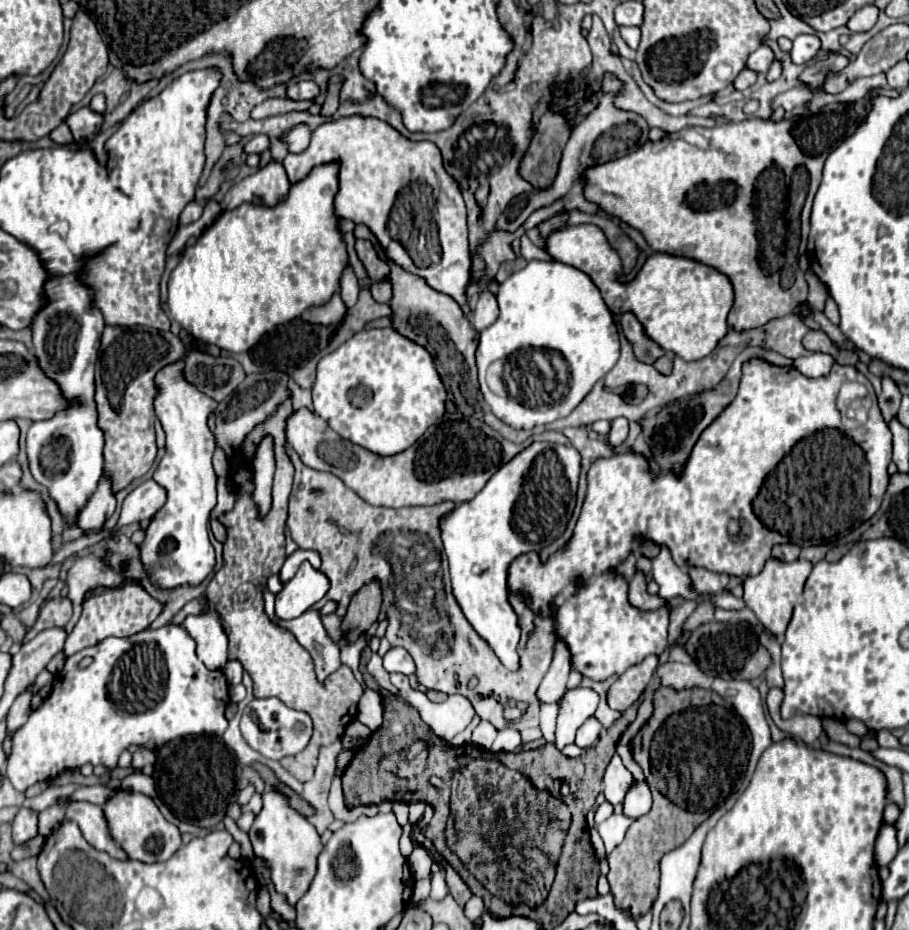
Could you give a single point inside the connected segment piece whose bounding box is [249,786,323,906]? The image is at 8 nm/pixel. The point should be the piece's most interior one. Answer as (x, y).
(283, 840)

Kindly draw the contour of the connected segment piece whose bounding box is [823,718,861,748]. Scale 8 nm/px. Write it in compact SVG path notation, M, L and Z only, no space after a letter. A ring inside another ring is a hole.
M825 718L825 720L823 720L823 728L825 728L825 732L829 734L829 738L831 738L831 740L841 742L841 744L847 744L847 746L851 746L851 748L857 748L857 746L859 746L859 742L861 742L861 738L859 738L859 736L849 734L849 732L845 730L845 726L843 726L843 724L839 724L839 722L835 722L835 720Z

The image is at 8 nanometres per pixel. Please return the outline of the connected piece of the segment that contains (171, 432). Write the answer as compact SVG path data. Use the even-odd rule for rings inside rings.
M165 366L165 370L161 370L157 374L157 386L159 386L159 394L155 398L155 412L167 434L167 452L161 458L161 462L153 474L153 480L159 482L161 486L165 486L167 502L151 518L147 536L145 536L143 544L139 546L141 562L149 574L149 580L157 588L169 590L169 588L177 588L177 586L199 586L215 568L215 548L209 540L209 516L217 504L217 490L215 490L217 476L215 476L213 464L211 464L215 442L213 442L213 434L207 426L207 420L213 414L213 410L217 408L217 402L211 400L209 396L201 394L189 382L185 382L185 378L181 378L181 366Z

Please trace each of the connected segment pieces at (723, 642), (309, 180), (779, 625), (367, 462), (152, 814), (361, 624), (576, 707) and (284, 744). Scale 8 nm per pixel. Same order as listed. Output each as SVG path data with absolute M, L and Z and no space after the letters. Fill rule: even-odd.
M709 622L705 626L699 626L685 642L685 648L707 676L719 676L723 680L753 680L761 676L771 662L769 652L759 644L755 630L747 622Z
M325 162L325 164L319 164L315 168L311 168L311 172L291 184L289 188L289 194L285 198L285 202L279 202L275 206L263 206L263 204L251 204L251 202L245 202L241 206L237 206L235 210L227 210L227 212L221 212L213 226L209 226L193 246L187 246L181 254L181 260L179 264L175 266L175 270L171 272L171 278L169 278L169 298L167 298L167 306L169 306L169 312L171 316L181 324L181 328L185 328L187 332L191 332L195 338L203 340L203 342L209 342L209 344L215 344L223 350L229 350L229 352L247 352L249 348L253 348L263 334L271 332L273 328L281 326L281 324L287 324L291 320L295 320L297 316L301 316L307 308L313 308L313 306L323 306L331 300L333 294L337 294L341 290L341 274L343 270L347 268L349 264L349 256L347 256L347 244L343 240L343 232L339 230L339 216L335 214L335 206L333 206L333 200L335 200L335 194L339 190L339 162Z
M767 560L765 568L757 574L757 576L749 576L745 578L743 586L745 586L745 604L747 608L751 608L757 616L757 620L769 630L773 632L777 638L781 638L787 630L787 624L791 620L791 614L793 614L793 606L795 606L795 600L797 596L801 594L803 590L803 584L805 584L805 578L811 574L811 568L813 564L809 560L795 560L795 562L781 562L781 560Z
M301 408L293 412L293 416L287 422L287 442L297 450L303 464L313 470L325 470L341 478L353 492L357 492L367 504L371 506L385 506L385 508L403 508L403 506L433 506L441 502L469 502L483 486L471 486L471 482L487 482L499 466L507 464L511 458L515 458L521 450L527 448L527 444L515 444L507 438L503 438L497 430L487 426L483 420L477 418L455 418L447 416L443 422L431 426L411 448L407 448L401 454L395 456L377 456L361 446L355 446L349 440L343 440L335 430L327 426L323 418L317 418L317 414L309 412L307 408Z
M119 790L115 792L103 806L103 814L107 820L107 828L111 838L125 850L131 860L139 862L165 862L169 860L181 846L179 828L163 818L155 802L139 792Z
M371 582L369 586L363 586L357 592L347 614L343 616L341 630L345 632L343 638L347 644L353 644L361 634L365 634L373 626L373 622L379 616L379 608L381 608L381 586L377 586L377 582Z
M569 688L565 690L561 698L561 708L559 708L559 718L557 718L557 748L561 750L567 744L575 742L575 732L577 728L595 714L599 704L599 694L591 688Z
M255 698L247 704L243 716L241 716L241 734L247 740L247 744L263 754L269 760L281 760L285 756L299 754L311 738L313 724L307 712L297 712L293 708L287 708L277 698Z

